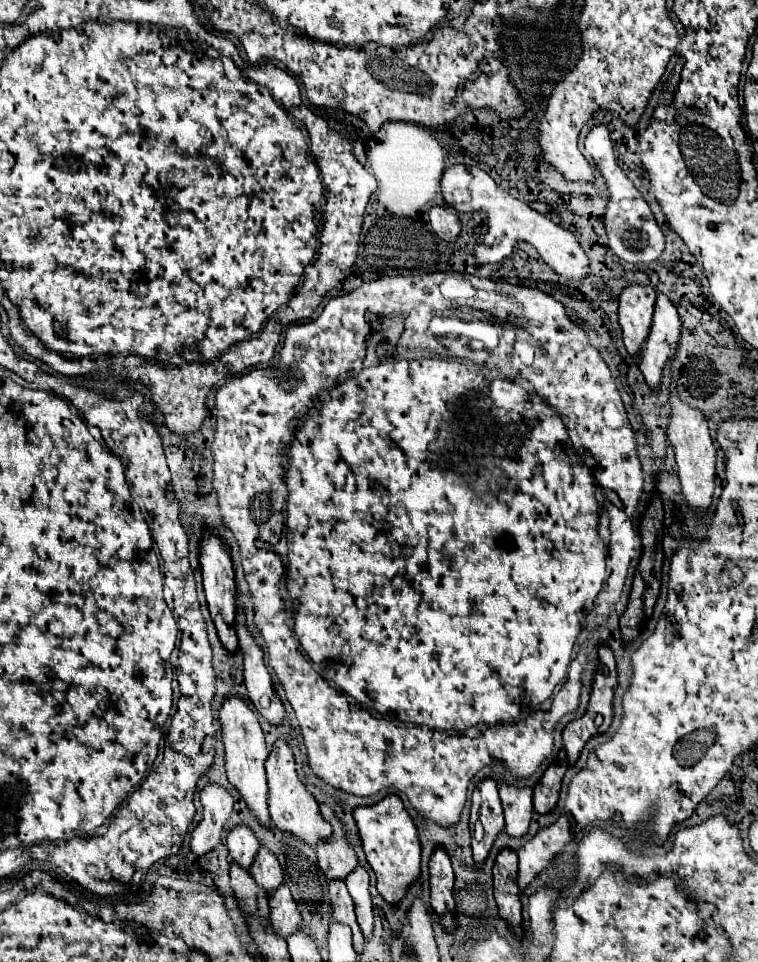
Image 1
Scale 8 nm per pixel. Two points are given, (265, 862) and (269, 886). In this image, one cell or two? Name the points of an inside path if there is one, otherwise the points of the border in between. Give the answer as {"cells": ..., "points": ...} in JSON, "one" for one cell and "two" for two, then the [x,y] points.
{"cells":"one","points":[[266,875]]}

